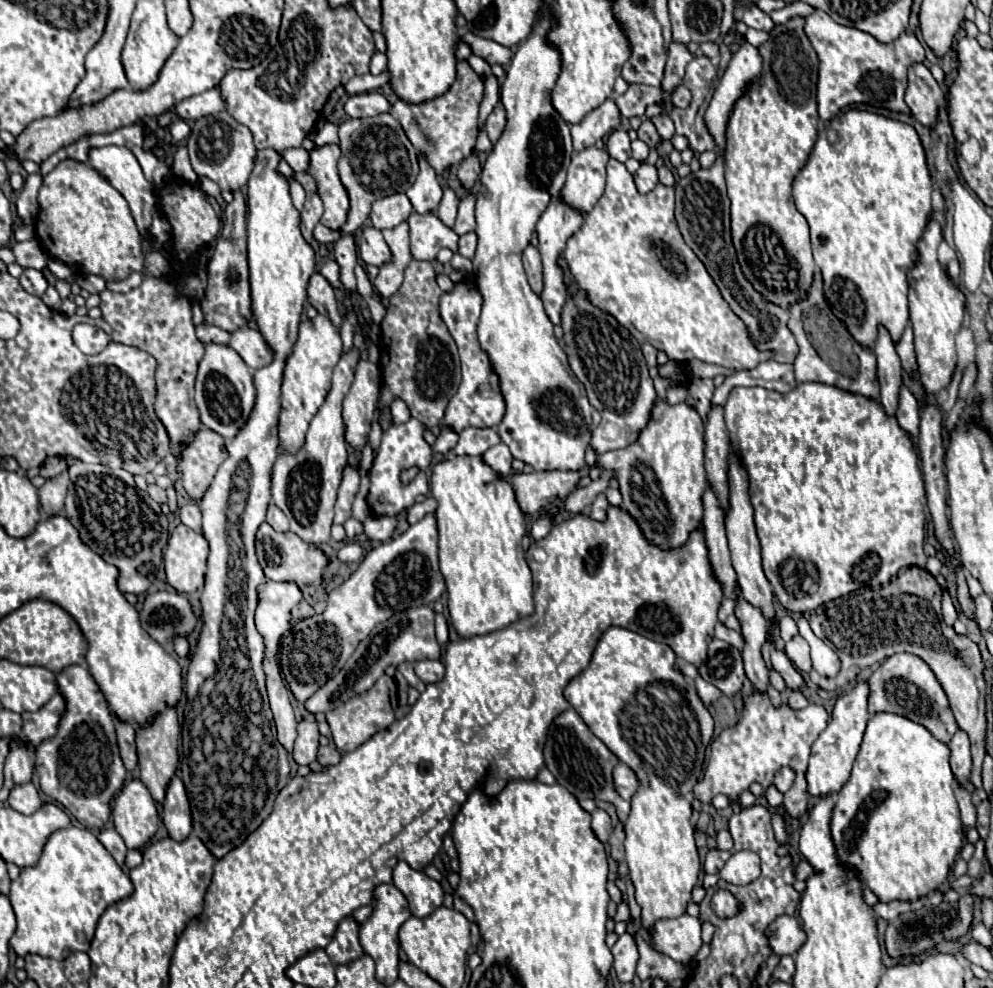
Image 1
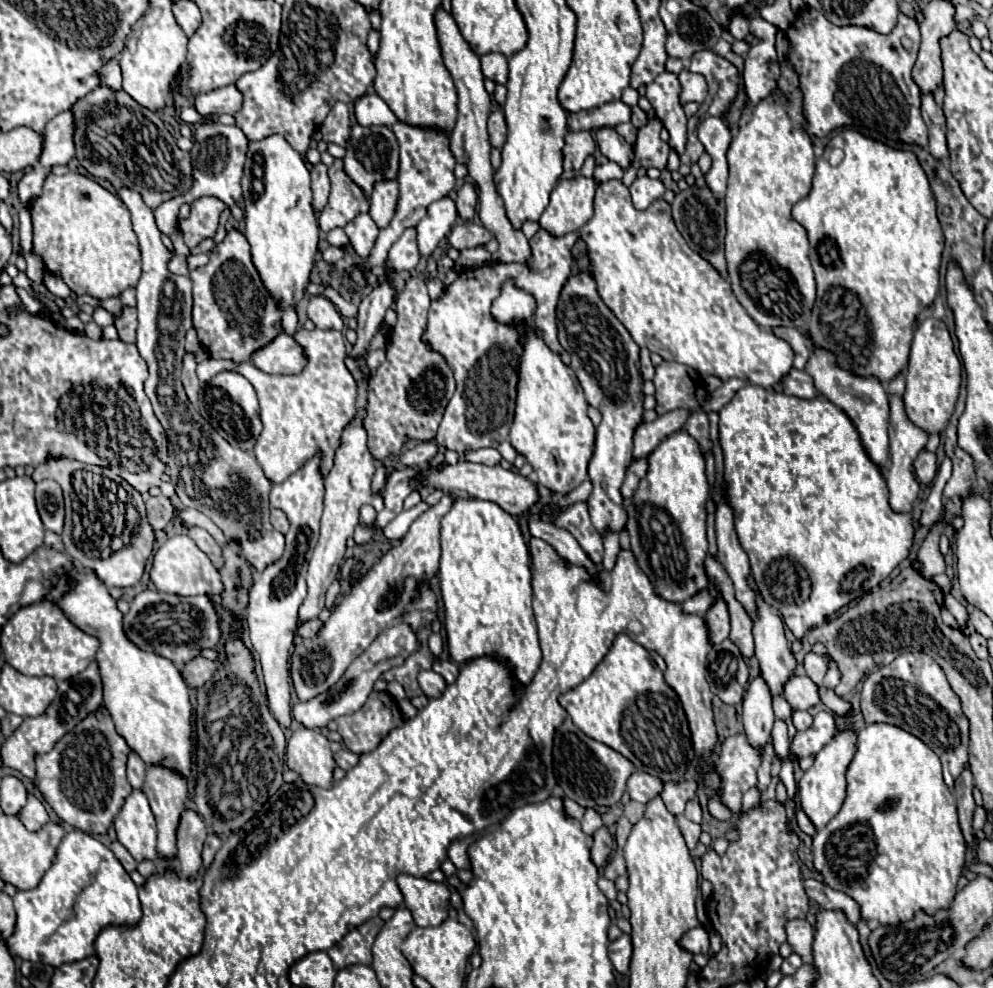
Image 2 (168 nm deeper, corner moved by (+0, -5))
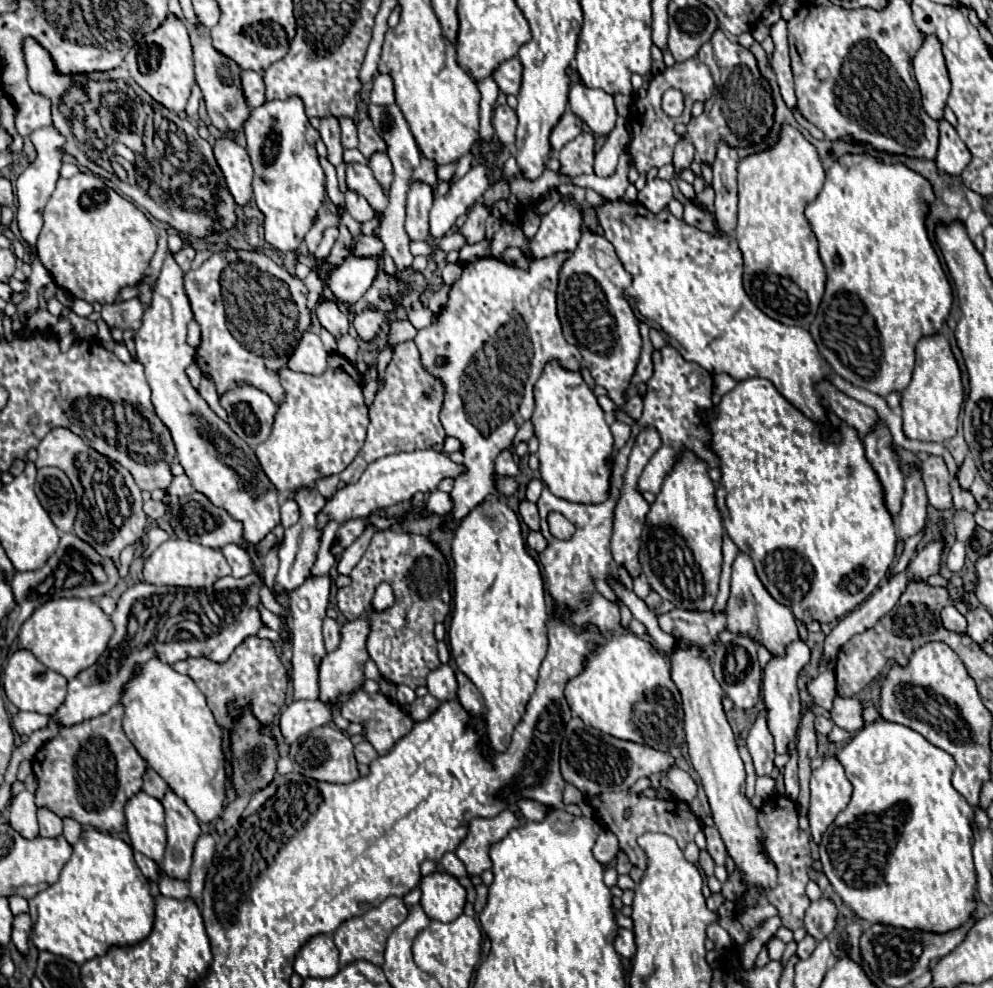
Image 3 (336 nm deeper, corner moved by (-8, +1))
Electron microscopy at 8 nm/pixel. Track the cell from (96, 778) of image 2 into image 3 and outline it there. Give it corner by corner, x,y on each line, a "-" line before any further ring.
116,704
114,708
110,708
110,712
96,716
94,720
86,720
82,724
76,724
74,728
60,728
58,736
38,750
38,754
32,758
32,768
38,778
36,804
48,806
60,818
70,816
80,824
90,824
98,828
100,832
120,834
126,830
124,804
142,790
142,772
146,766
146,760
142,760
142,756
122,730
122,706

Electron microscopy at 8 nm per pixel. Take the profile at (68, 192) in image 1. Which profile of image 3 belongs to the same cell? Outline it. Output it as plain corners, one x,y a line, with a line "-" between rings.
76,174
72,178
60,178
54,194
44,208
44,226
36,242
38,256
44,268
54,276
54,282
76,298
88,302
110,304
116,300
124,286
134,286
142,280
142,274
156,252
156,232
152,222
132,202
122,198
116,190
104,184
94,174

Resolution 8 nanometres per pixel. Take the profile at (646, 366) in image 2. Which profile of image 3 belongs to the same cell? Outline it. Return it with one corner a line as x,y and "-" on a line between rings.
642,322
639,325
639,329
642,337
642,356
640,356
640,362
638,362
634,380
632,380
634,384
648,382
648,380
652,378
652,374
654,374
654,364
652,364
652,352
654,352
654,346
652,346
652,342
650,342
650,327

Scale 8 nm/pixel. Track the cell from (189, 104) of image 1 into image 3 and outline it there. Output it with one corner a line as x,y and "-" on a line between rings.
242,72
240,74
240,82
242,82
242,92
246,98
246,104
250,108
258,108
266,102
264,98
264,84
262,84
262,76
256,72

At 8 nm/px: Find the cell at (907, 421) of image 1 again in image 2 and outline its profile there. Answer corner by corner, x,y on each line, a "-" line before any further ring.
922,450
914,462
914,470
916,470
916,476
918,480
924,484
924,486
930,486
932,480
936,478
936,454
932,452
926,452

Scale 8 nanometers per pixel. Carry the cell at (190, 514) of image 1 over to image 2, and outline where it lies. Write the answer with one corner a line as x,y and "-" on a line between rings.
198,526
190,528
190,530
188,530
188,536
190,536
190,538
196,542
196,546
212,560
212,564
214,564
218,570
222,570
224,558
222,558
222,548
216,544
216,540
214,540
206,530
202,530
202,528
198,528

